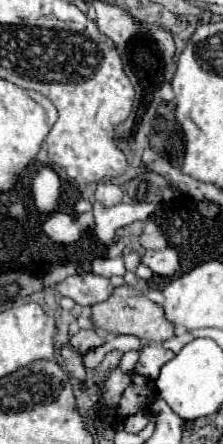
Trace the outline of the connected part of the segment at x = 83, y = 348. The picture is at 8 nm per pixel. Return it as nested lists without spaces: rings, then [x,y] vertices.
[[[79,331],[69,339],[69,345],[75,347],[79,353],[87,353],[89,349],[95,349],[105,343],[105,335],[101,331]]]

